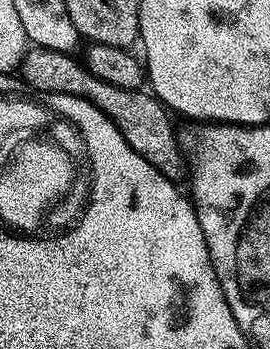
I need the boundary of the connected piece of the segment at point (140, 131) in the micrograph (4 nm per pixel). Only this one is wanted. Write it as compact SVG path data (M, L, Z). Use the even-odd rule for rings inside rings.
M43 46L27 49L22 58L20 77L26 85L45 94L67 94L83 98L92 103L102 114L107 114L114 122L114 126L124 136L130 145L148 164L152 164L168 180L182 184L188 178L188 158L182 155L182 146L178 143L178 134L174 131L174 122L168 111L162 107L162 102L152 95L146 94L145 89L125 90L116 88L104 80L100 80L87 69L81 61L74 59L73 53L65 54L49 50ZM187 162L187 170L186 170Z

